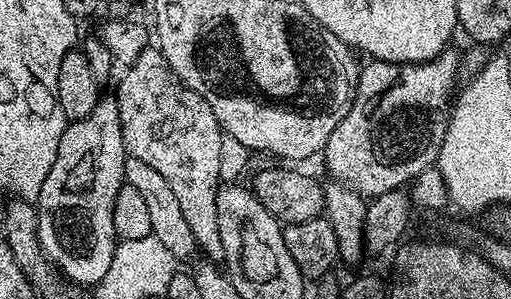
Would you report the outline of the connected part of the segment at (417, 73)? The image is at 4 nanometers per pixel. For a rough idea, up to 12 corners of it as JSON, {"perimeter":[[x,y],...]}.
{"perimeter":[[461,53],[372,60],[330,134],[365,198],[439,161]]}

